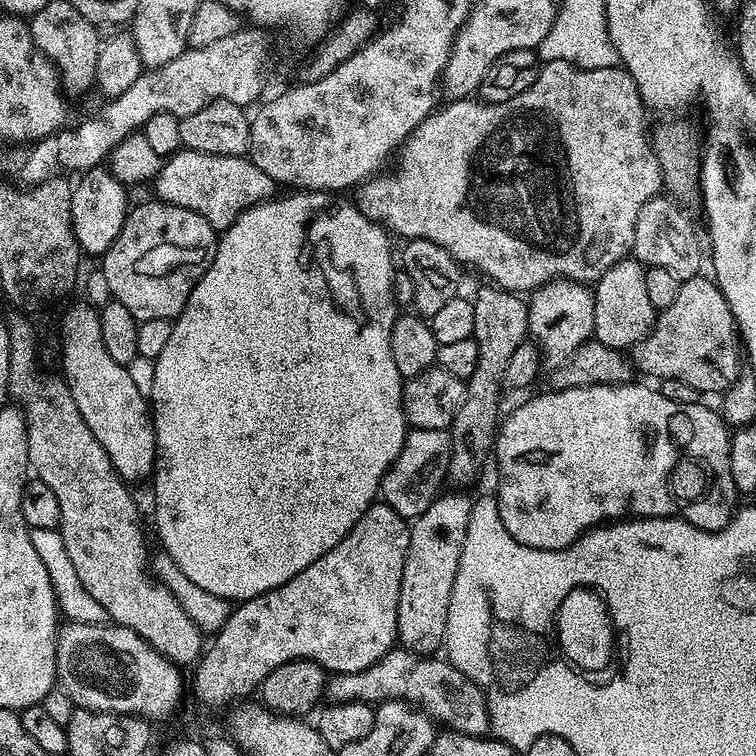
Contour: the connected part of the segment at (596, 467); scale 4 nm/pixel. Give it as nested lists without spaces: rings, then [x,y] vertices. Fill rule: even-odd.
[[[599,384],[598,386],[582,386],[574,390],[548,390],[545,396],[536,396],[525,404],[520,404],[512,413],[503,417],[496,434],[494,445],[494,464],[504,477],[500,480],[500,489],[494,495],[500,506],[500,517],[506,530],[522,546],[530,546],[538,550],[562,550],[575,545],[586,532],[599,528],[609,522],[619,522],[625,517],[643,518],[645,516],[678,516],[681,520],[689,520],[703,532],[717,532],[730,523],[737,511],[738,493],[734,474],[730,474],[730,446],[732,438],[729,425],[719,411],[707,408],[707,403],[679,404],[670,402],[655,387],[647,388],[644,384]]]

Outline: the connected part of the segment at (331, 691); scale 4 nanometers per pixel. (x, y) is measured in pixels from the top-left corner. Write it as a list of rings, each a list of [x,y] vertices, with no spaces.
[[[394,646],[382,659],[374,662],[374,666],[361,672],[335,673],[326,685],[326,696],[334,704],[361,700],[363,704],[373,706],[379,706],[385,700],[407,700],[445,729],[467,736],[487,737],[490,732],[488,698],[475,682],[466,678],[466,674],[449,664],[447,659],[417,656],[403,646]]]

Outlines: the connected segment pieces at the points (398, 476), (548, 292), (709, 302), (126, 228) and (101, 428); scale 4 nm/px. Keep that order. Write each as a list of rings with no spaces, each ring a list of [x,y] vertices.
[[[412,428],[404,440],[398,458],[390,467],[380,484],[380,496],[405,520],[411,522],[426,514],[437,496],[441,495],[440,483],[448,480],[448,467],[452,454],[452,437],[445,430],[422,430]]]
[[[551,280],[531,293],[528,300],[528,331],[549,369],[565,364],[587,340],[593,339],[594,314],[595,298],[589,285],[573,280]]]
[[[701,274],[681,283],[678,298],[657,315],[651,332],[631,349],[630,359],[639,371],[641,368],[646,375],[656,376],[657,381],[677,380],[686,382],[686,386],[694,386],[701,394],[723,394],[742,375],[742,344],[736,331],[736,320],[722,290],[715,279],[708,277],[707,280],[706,276]]]
[[[163,202],[151,203],[140,204],[137,208],[135,205],[129,211],[118,238],[114,238],[110,250],[104,253],[102,257],[104,284],[108,287],[107,295],[113,300],[122,302],[122,306],[126,306],[130,314],[134,314],[137,322],[150,318],[175,321],[186,306],[194,286],[212,265],[218,232],[210,226],[210,222],[206,222],[206,218],[202,218],[194,210],[186,210],[182,206]]]
[[[76,304],[64,316],[64,372],[62,379],[77,404],[86,426],[110,454],[110,462],[120,479],[147,481],[156,470],[156,431],[152,425],[146,394],[134,386],[131,371],[110,358],[102,342],[99,311],[88,304]]]

